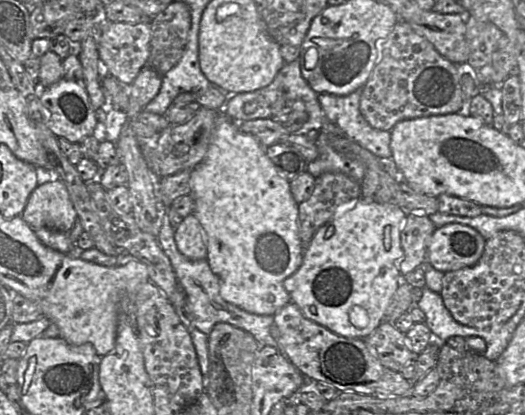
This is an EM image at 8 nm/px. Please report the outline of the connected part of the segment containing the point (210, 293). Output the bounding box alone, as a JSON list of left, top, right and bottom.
[157,212,279,349]

